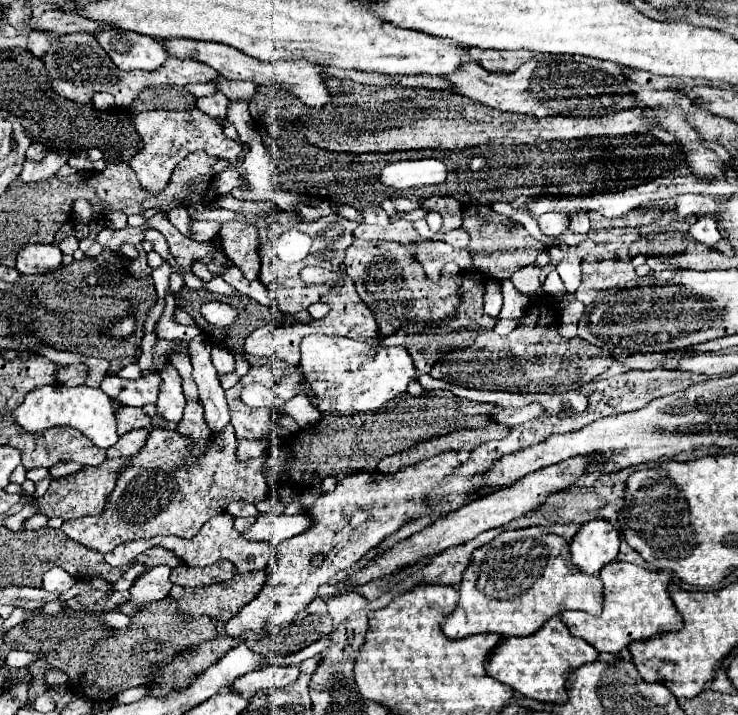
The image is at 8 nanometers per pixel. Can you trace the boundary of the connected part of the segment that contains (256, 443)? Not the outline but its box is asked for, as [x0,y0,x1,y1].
[238,439,268,461]

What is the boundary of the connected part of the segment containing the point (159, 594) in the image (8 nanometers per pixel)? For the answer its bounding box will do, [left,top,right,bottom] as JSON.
[120,565,172,615]

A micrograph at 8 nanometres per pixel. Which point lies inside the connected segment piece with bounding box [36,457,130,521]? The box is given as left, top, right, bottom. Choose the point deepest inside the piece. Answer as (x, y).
(84, 493)

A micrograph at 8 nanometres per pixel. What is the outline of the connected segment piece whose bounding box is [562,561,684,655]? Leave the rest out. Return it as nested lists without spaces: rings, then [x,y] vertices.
[[[612,561],[600,571],[598,577],[604,583],[604,609],[600,617],[590,617],[580,611],[564,611],[562,621],[574,637],[582,637],[600,653],[608,651],[616,655],[634,641],[648,639],[658,633],[678,631],[684,625],[668,595],[670,573],[650,571],[624,561]]]

